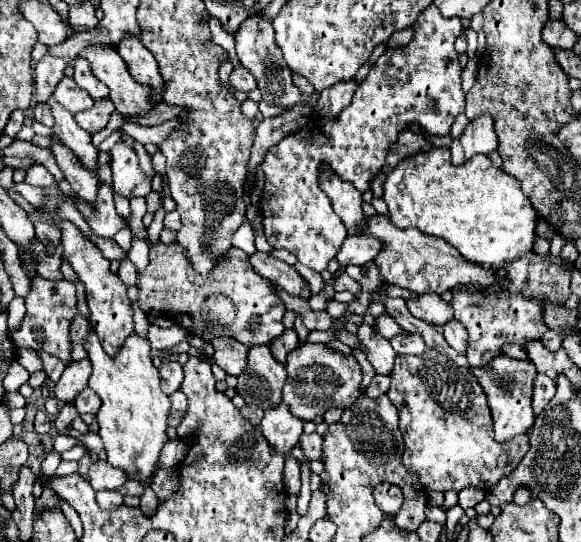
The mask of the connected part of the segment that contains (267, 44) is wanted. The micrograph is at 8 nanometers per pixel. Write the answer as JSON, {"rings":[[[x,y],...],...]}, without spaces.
{"rings":[[[252,17],[252,19],[246,19],[238,33],[236,33],[236,53],[238,53],[238,59],[240,63],[256,77],[258,81],[258,89],[262,91],[262,99],[268,103],[268,105],[278,105],[282,109],[288,109],[292,107],[294,103],[300,103],[302,99],[306,99],[308,103],[316,103],[314,97],[304,97],[298,87],[292,83],[292,71],[288,69],[288,65],[284,63],[284,57],[280,55],[280,49],[276,47],[276,41],[274,41],[274,31],[272,31],[272,23],[270,21],[264,21],[260,17]]]}

